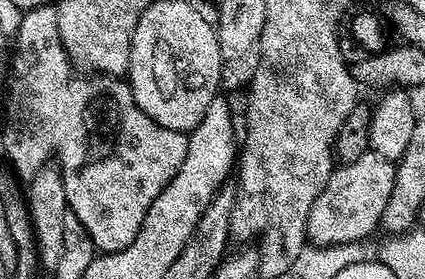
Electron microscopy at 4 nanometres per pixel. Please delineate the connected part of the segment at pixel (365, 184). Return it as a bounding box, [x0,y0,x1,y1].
[306,151,397,245]

